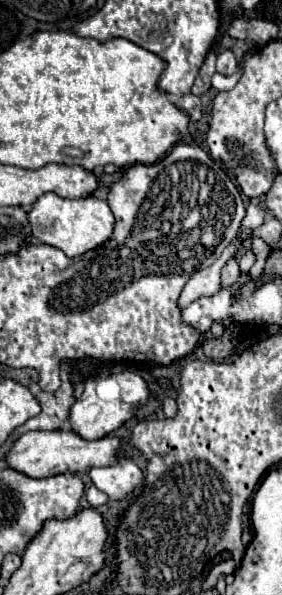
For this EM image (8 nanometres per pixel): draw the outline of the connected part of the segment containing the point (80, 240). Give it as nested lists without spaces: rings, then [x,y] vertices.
[[[47,192],[33,204],[29,212],[29,222],[31,222],[31,232],[39,242],[55,246],[63,250],[67,256],[81,256],[87,250],[93,250],[111,238],[115,216],[107,206],[107,202],[95,196],[69,200],[53,192]]]

